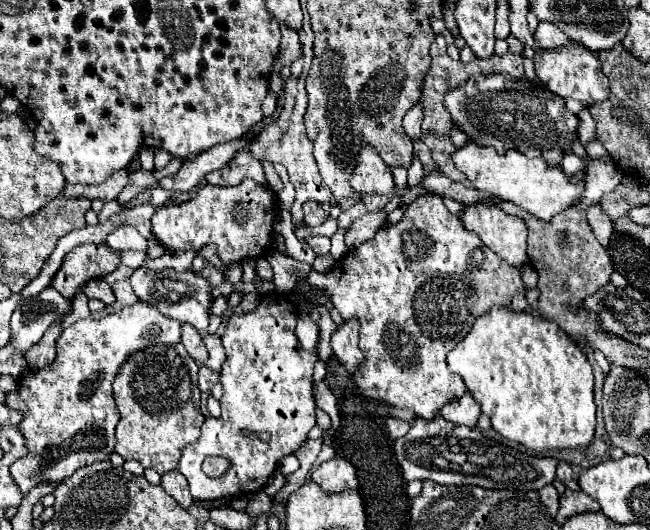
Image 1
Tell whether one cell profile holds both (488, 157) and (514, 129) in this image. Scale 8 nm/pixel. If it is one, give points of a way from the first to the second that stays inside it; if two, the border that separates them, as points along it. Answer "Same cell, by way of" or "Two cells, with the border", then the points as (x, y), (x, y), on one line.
Two cells, with the border (471, 141), (476, 141), (484, 146), (494, 147), (499, 153), (504, 153), (509, 149), (516, 149), (525, 154), (529, 159), (541, 159)

